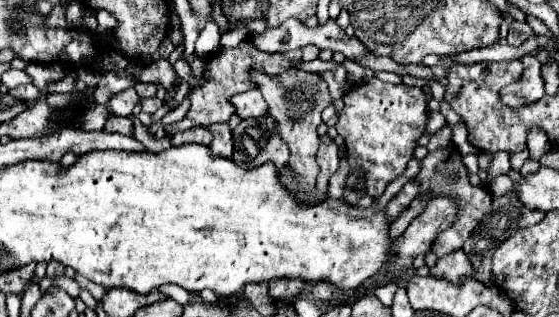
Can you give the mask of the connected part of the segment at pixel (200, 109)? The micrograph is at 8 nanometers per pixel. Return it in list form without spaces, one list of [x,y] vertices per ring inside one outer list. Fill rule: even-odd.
[[[241,42],[237,48],[231,48],[231,50],[221,50],[219,54],[215,56],[209,56],[207,58],[207,70],[205,70],[205,78],[207,78],[207,84],[197,88],[197,90],[191,90],[189,92],[189,98],[191,98],[191,108],[187,112],[187,116],[173,124],[173,126],[167,126],[165,130],[171,134],[179,132],[179,130],[189,130],[189,128],[197,128],[197,126],[205,126],[209,128],[211,124],[221,124],[221,122],[227,122],[235,108],[231,106],[229,98],[233,94],[239,94],[239,92],[245,92],[249,88],[253,88],[251,80],[249,80],[249,70],[251,68],[257,68],[257,70],[263,70],[263,72],[269,72],[271,76],[273,74],[279,74],[279,72],[285,72],[289,68],[293,68],[295,62],[301,62],[301,52],[287,52],[287,54],[267,54],[267,52],[261,52],[257,50],[253,44],[249,42]]]

